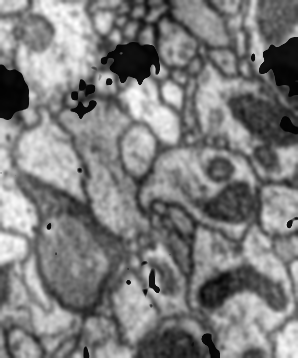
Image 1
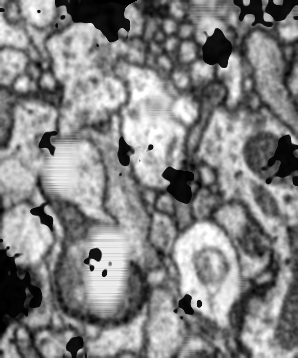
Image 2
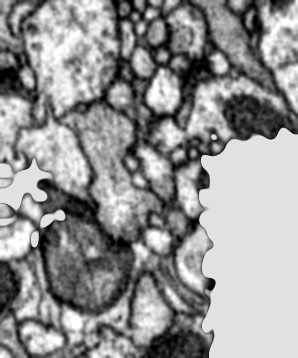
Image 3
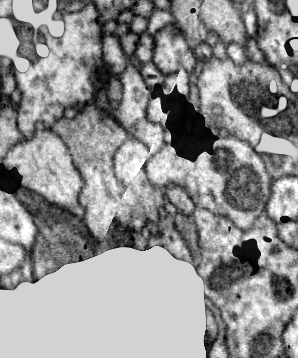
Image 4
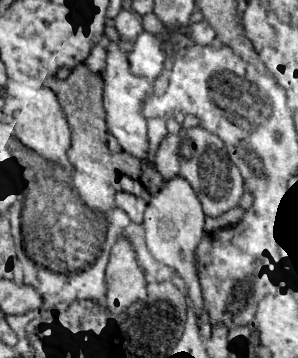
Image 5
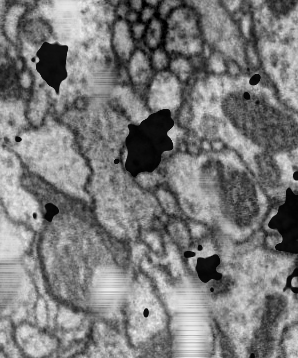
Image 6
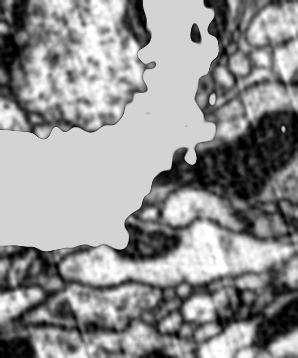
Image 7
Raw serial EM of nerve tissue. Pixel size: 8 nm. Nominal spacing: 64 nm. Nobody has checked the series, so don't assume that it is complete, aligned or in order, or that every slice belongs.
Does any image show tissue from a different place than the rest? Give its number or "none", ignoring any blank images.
7

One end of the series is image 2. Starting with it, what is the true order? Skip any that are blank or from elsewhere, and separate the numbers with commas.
2, 5, 3, 6, 4, 1

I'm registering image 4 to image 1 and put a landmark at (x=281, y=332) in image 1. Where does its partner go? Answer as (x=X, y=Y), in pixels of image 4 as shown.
(x=287, y=320)

